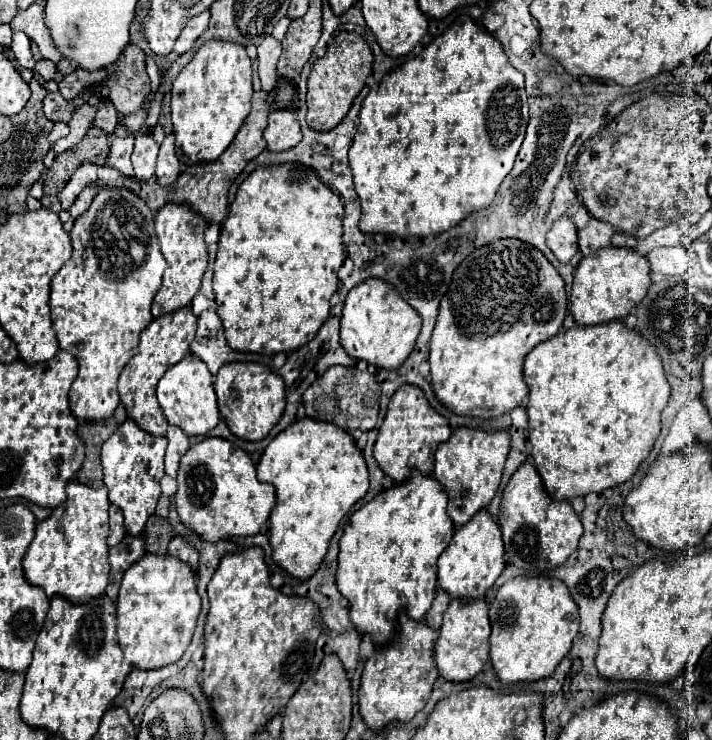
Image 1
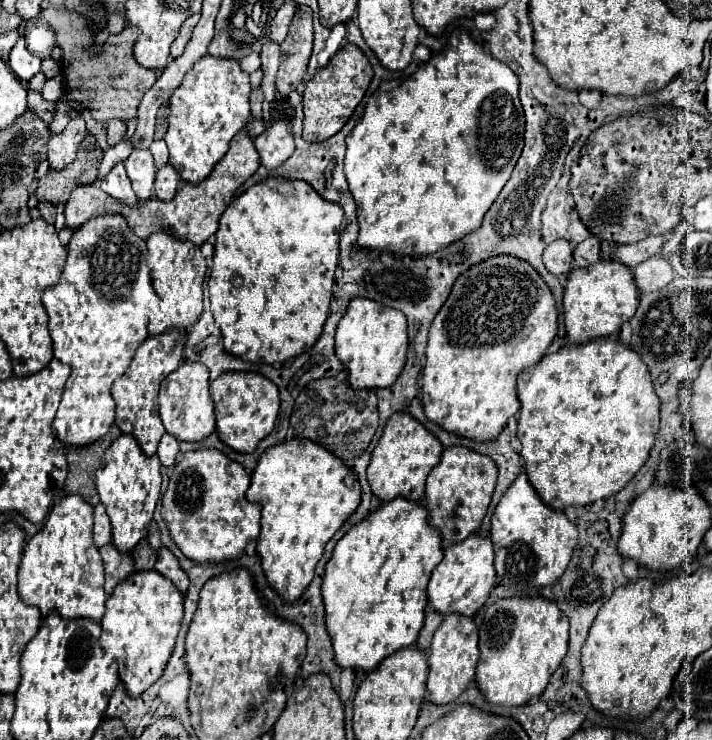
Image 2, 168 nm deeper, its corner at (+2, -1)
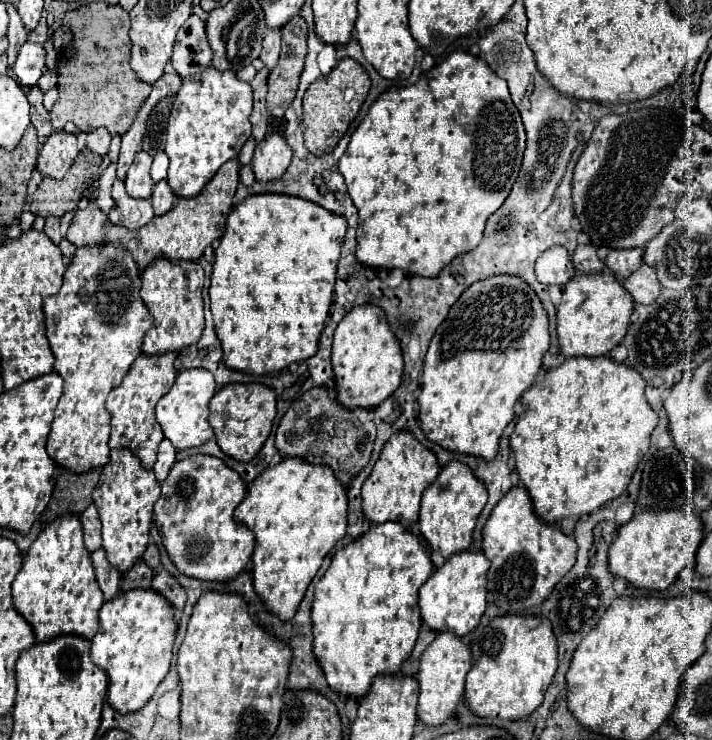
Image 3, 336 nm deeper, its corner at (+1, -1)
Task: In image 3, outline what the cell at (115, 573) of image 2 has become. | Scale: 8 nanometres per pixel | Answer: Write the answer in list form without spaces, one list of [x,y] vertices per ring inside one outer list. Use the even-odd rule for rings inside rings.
[[[97,549],[91,553],[93,565],[95,565],[95,575],[97,575],[97,583],[105,595],[105,601],[113,599],[119,589],[121,589],[121,571],[117,571],[117,567],[113,567],[107,559],[105,559],[105,551]]]

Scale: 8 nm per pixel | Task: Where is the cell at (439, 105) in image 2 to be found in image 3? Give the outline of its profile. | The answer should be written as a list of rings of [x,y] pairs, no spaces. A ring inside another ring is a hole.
[[[453,51],[443,63],[435,65],[431,71],[425,71],[421,79],[409,87],[389,87],[383,91],[375,103],[369,107],[367,117],[359,123],[359,127],[351,135],[351,143],[345,151],[345,155],[339,161],[339,171],[345,177],[347,191],[359,211],[359,229],[357,229],[357,259],[371,267],[383,267],[383,269],[403,269],[407,275],[423,275],[423,277],[435,277],[453,257],[471,251],[479,245],[485,221],[491,213],[495,213],[503,201],[507,199],[525,151],[525,129],[521,123],[521,115],[517,107],[511,101],[507,81],[501,79],[495,71],[489,71],[489,65],[481,57],[473,57],[465,51]]]

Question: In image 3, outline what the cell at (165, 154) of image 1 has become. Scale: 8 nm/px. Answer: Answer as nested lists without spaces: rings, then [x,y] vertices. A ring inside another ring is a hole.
[[[161,179],[161,181],[155,185],[153,195],[151,195],[151,203],[153,203],[155,215],[163,215],[163,213],[167,213],[167,211],[173,207],[175,199],[177,199],[177,197],[175,197],[173,189],[169,187],[167,179]]]

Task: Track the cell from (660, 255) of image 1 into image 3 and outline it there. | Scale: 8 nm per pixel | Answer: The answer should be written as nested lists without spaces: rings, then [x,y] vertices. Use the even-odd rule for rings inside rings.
[[[649,265],[639,267],[629,279],[623,281],[623,287],[631,293],[635,303],[643,303],[643,305],[653,303],[661,293],[661,283],[657,279],[657,273]]]

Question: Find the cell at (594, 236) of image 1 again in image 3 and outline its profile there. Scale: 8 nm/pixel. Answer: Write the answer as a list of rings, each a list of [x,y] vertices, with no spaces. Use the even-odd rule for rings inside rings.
[[[577,245],[571,259],[573,259],[573,265],[579,273],[599,273],[605,267],[603,261],[597,257],[595,245]]]

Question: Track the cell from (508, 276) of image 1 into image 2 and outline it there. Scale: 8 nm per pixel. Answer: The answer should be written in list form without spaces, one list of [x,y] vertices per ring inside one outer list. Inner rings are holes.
[[[498,255],[498,257],[486,259],[484,263],[478,263],[478,265],[470,267],[454,283],[448,301],[444,303],[444,307],[440,309],[440,313],[432,321],[432,327],[430,327],[430,333],[428,333],[426,365],[422,369],[422,405],[424,405],[426,417],[432,423],[440,425],[444,431],[454,433],[458,437],[468,437],[468,439],[474,439],[474,441],[492,441],[492,439],[496,439],[500,435],[500,431],[506,427],[508,419],[514,417],[516,411],[520,409],[520,401],[518,401],[518,395],[516,395],[518,373],[524,371],[526,367],[536,365],[546,355],[548,345],[556,337],[556,331],[558,331],[558,323],[556,323],[556,305],[554,305],[554,299],[552,299],[552,291],[548,289],[548,285],[544,283],[544,279],[540,279],[540,275],[534,271],[534,267],[530,263],[520,261],[520,259],[512,259],[510,255]]]

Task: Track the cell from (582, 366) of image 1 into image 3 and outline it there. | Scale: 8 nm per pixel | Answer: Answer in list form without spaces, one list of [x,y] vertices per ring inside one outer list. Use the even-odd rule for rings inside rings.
[[[607,355],[605,357],[569,357],[569,359],[565,359],[559,367],[549,369],[545,373],[543,381],[537,381],[523,393],[521,407],[523,407],[523,413],[519,415],[519,421],[515,425],[513,435],[509,437],[509,443],[511,443],[511,449],[515,451],[515,469],[519,471],[521,483],[529,491],[537,515],[547,523],[559,523],[561,519],[567,519],[567,517],[591,513],[593,509],[601,507],[605,501],[619,497],[627,489],[633,473],[637,471],[637,465],[639,465],[643,453],[649,451],[649,437],[659,423],[659,415],[649,407],[649,403],[645,399],[645,379],[641,379],[641,375],[637,371],[633,371],[633,367],[629,367],[627,363],[617,363],[615,359],[611,359]]]

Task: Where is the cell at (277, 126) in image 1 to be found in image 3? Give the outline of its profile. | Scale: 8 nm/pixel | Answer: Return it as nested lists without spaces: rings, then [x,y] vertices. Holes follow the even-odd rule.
[[[271,133],[257,143],[253,155],[253,173],[257,181],[279,179],[291,163],[291,147],[281,133]]]

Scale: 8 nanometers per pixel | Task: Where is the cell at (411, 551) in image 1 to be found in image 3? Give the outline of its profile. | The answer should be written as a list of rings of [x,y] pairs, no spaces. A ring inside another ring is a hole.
[[[397,521],[373,525],[367,533],[345,545],[331,557],[331,565],[315,585],[313,599],[313,653],[323,667],[325,679],[333,691],[361,699],[375,675],[397,673],[401,663],[411,655],[419,629],[419,587],[431,577],[433,561],[423,539]]]

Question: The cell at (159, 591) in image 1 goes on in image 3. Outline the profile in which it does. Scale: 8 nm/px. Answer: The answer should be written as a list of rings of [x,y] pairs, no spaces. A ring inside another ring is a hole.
[[[153,589],[125,591],[105,601],[99,613],[101,627],[91,639],[91,661],[109,675],[107,701],[121,713],[139,711],[153,695],[155,687],[169,673],[171,649],[175,641],[175,611]]]

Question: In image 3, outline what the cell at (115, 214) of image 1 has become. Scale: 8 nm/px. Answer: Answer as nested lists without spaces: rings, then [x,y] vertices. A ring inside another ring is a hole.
[[[99,243],[97,247],[79,247],[67,265],[59,293],[43,299],[55,371],[65,381],[51,423],[47,453],[55,463],[75,473],[103,467],[109,461],[111,415],[105,401],[141,353],[143,337],[153,325],[151,313],[139,297],[139,289],[141,271],[133,255],[121,245]]]

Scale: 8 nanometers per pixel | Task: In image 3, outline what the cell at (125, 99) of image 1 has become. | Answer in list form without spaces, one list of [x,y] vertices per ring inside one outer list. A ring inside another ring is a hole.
[[[87,3],[75,11],[67,11],[61,25],[73,33],[73,41],[59,53],[57,61],[59,99],[51,109],[53,127],[62,130],[71,121],[81,131],[105,127],[111,135],[123,135],[151,93],[151,85],[141,81],[129,67],[129,13],[119,5]]]

